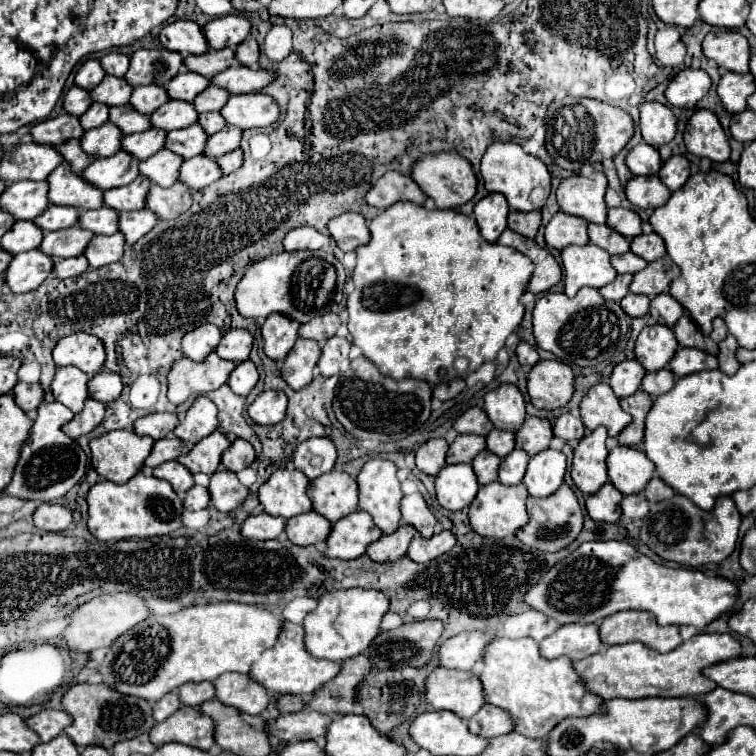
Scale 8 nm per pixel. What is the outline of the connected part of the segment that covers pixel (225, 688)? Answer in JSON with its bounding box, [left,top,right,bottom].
[215,672,269,714]

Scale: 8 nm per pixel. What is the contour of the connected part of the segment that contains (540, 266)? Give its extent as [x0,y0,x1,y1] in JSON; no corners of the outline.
[497,230,561,294]

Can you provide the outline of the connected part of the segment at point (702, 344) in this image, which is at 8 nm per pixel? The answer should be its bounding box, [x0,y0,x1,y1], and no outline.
[675,312,711,350]

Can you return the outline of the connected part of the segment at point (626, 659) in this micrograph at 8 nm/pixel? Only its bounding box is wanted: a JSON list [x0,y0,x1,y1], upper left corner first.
[573,634,743,700]

